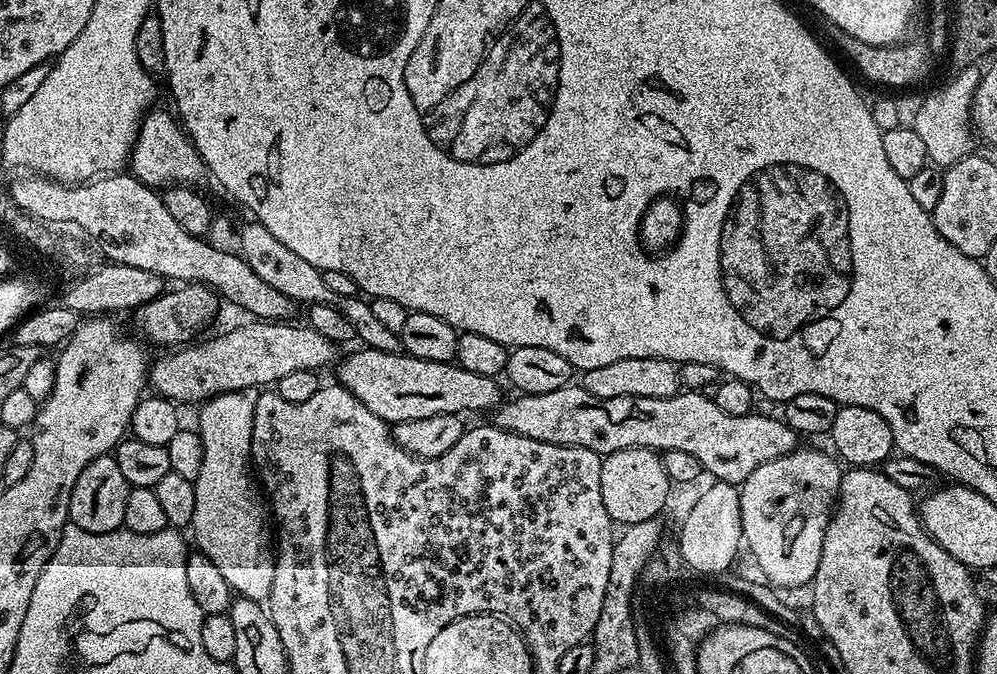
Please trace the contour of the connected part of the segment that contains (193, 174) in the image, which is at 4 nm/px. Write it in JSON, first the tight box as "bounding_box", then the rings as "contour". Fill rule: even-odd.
{"bounding_box":[130,111,206,190],"contour":[[[149,111],[140,122],[140,133],[136,136],[130,157],[131,175],[157,190],[173,186],[200,186],[204,176],[206,180],[206,169],[200,161],[198,150],[192,144],[192,139],[171,111],[156,111]]]}

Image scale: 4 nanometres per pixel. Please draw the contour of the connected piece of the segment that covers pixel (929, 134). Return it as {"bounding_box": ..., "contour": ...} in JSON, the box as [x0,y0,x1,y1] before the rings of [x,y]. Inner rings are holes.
{"bounding_box":[914,67,981,166],"contour":[[[969,67],[955,73],[953,80],[945,88],[937,90],[920,104],[916,112],[914,127],[926,145],[929,161],[936,166],[947,166],[956,160],[969,155],[968,143],[974,140],[974,132],[970,127],[972,99],[976,93],[976,85],[980,82],[981,73],[975,67]]]}

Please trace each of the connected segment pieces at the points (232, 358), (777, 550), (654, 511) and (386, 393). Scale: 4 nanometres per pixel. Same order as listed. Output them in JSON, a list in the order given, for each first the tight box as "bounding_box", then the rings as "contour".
[{"bounding_box":[150,322,337,402],"contour":[[[248,322],[241,328],[232,328],[205,344],[189,343],[187,346],[177,347],[169,356],[153,363],[150,368],[150,388],[153,393],[159,394],[173,402],[180,400],[200,400],[207,402],[223,392],[243,392],[245,390],[260,390],[265,386],[274,386],[286,374],[294,374],[294,370],[324,370],[324,367],[337,359],[337,345],[331,344],[318,330],[309,328],[297,322]]]},{"bounding_box":[739,447,842,589],"contour":[[[797,447],[796,451],[790,454],[758,466],[758,470],[754,470],[754,474],[750,474],[750,478],[746,478],[743,484],[739,485],[746,552],[756,559],[761,572],[759,575],[777,589],[811,585],[818,570],[818,562],[822,558],[822,542],[826,538],[828,523],[832,521],[842,475],[841,461],[835,455],[825,452],[819,452],[816,448]]]},{"bounding_box":[602,448,670,526],"contour":[[[651,448],[618,450],[602,459],[602,506],[617,525],[627,526],[657,519],[668,500],[670,481],[664,461]]]},{"bounding_box":[336,346,502,426],"contour":[[[363,346],[357,347],[357,352],[352,352],[344,361],[339,361],[340,369],[337,370],[336,376],[338,379],[339,387],[345,388],[348,392],[354,394],[354,398],[358,398],[358,402],[362,402],[362,406],[366,406],[366,410],[370,410],[370,414],[378,414],[378,418],[382,418],[385,424],[395,426],[402,422],[410,422],[418,418],[434,418],[435,416],[454,416],[457,414],[465,414],[464,412],[484,412],[495,409],[496,405],[501,403],[502,395],[500,396],[500,388],[495,379],[490,376],[483,376],[482,374],[470,374],[470,370],[462,370],[459,364],[449,362],[443,364],[442,362],[426,362],[422,358],[414,358],[405,354],[403,351],[399,352],[383,352],[382,350],[374,350],[373,348],[366,348]]]}]

